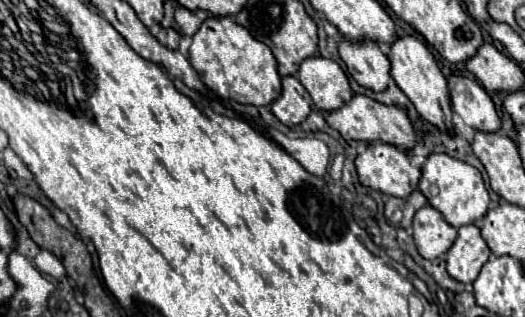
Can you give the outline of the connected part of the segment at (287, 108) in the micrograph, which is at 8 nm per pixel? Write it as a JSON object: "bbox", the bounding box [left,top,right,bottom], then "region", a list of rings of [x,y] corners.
{"bbox":[271,77,311,125],"region":[[[283,77],[283,93],[271,103],[273,115],[283,125],[301,125],[311,113],[311,97],[297,77]]]}

